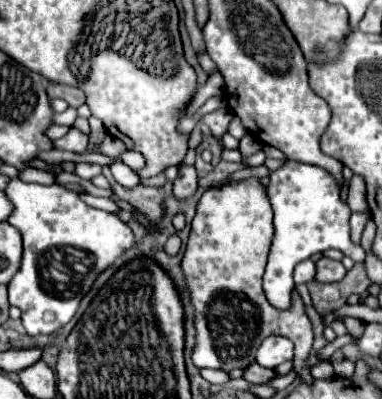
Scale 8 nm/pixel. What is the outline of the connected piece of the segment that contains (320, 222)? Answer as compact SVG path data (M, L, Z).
M289 161L281 169L271 173L271 183L267 185L267 193L275 213L273 219L275 235L269 251L269 263L263 275L263 289L271 305L287 309L291 305L291 291L295 287L293 267L299 261L309 259L311 255L317 255L325 249L339 249L343 255L361 261L365 251L361 249L361 245L351 241L349 235L351 209L341 199L341 189L337 185L337 179L325 169L317 165Z

